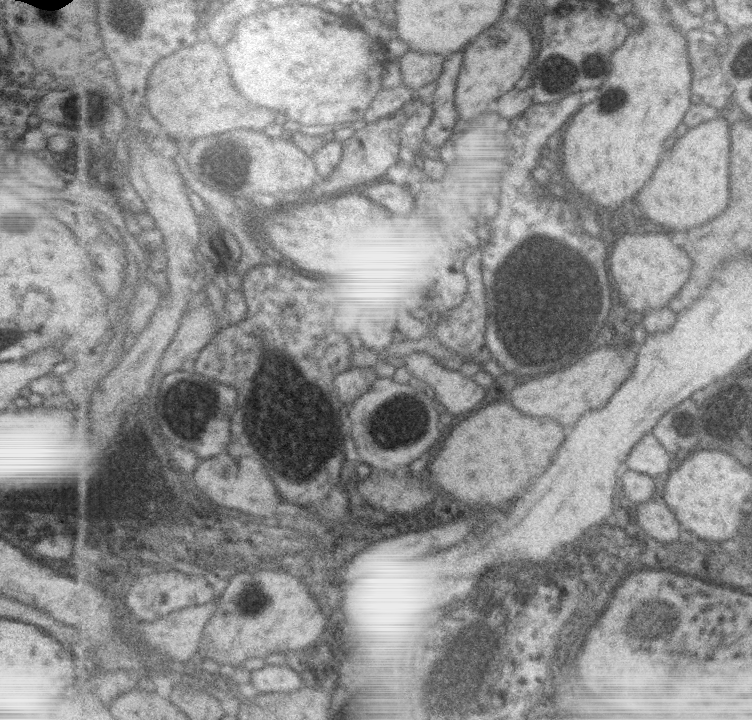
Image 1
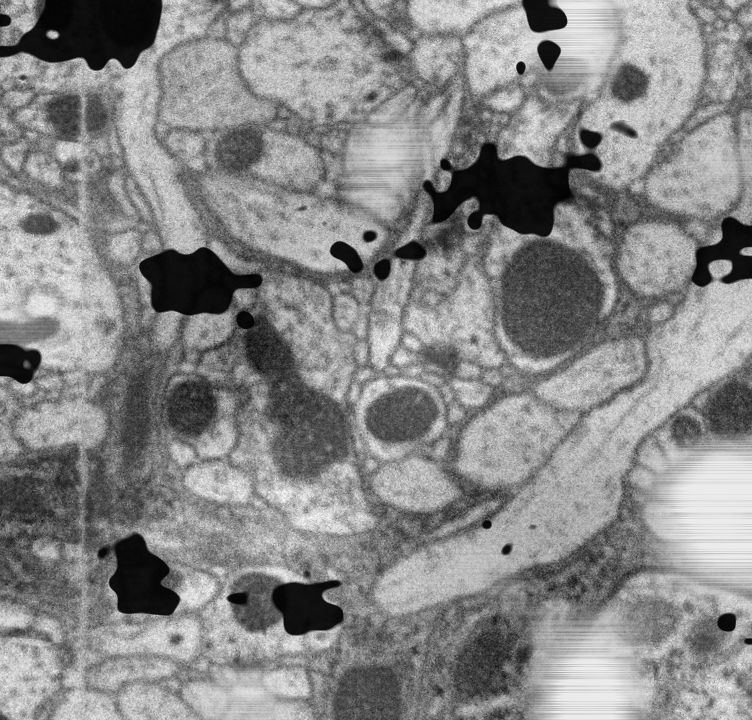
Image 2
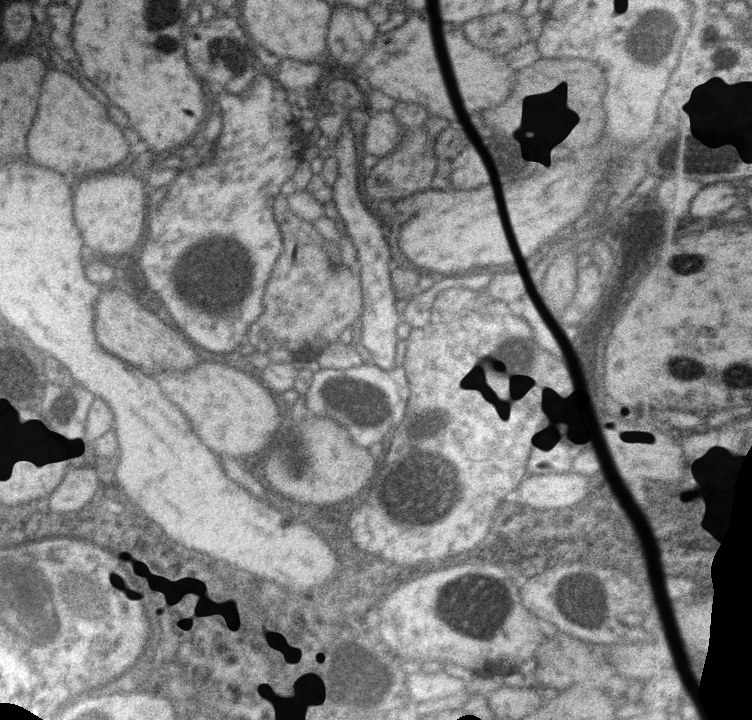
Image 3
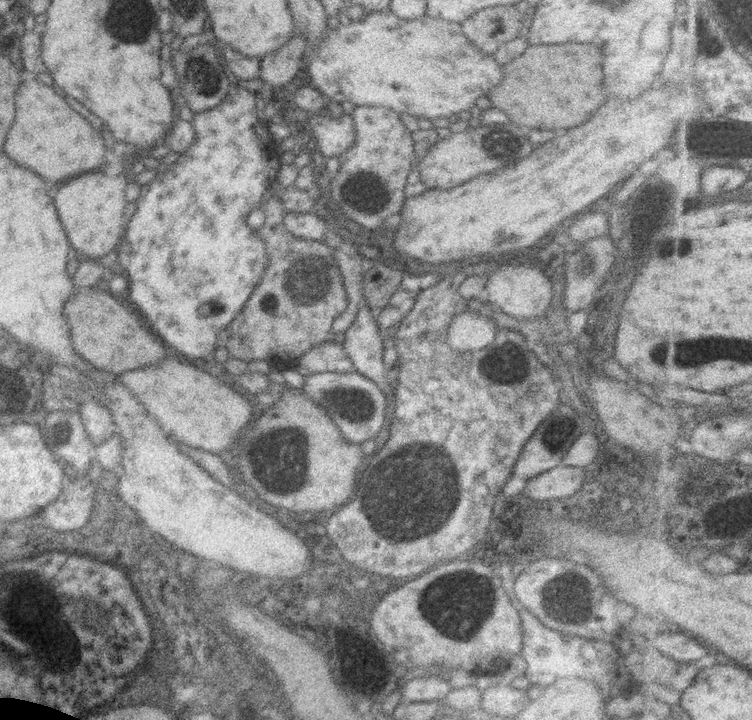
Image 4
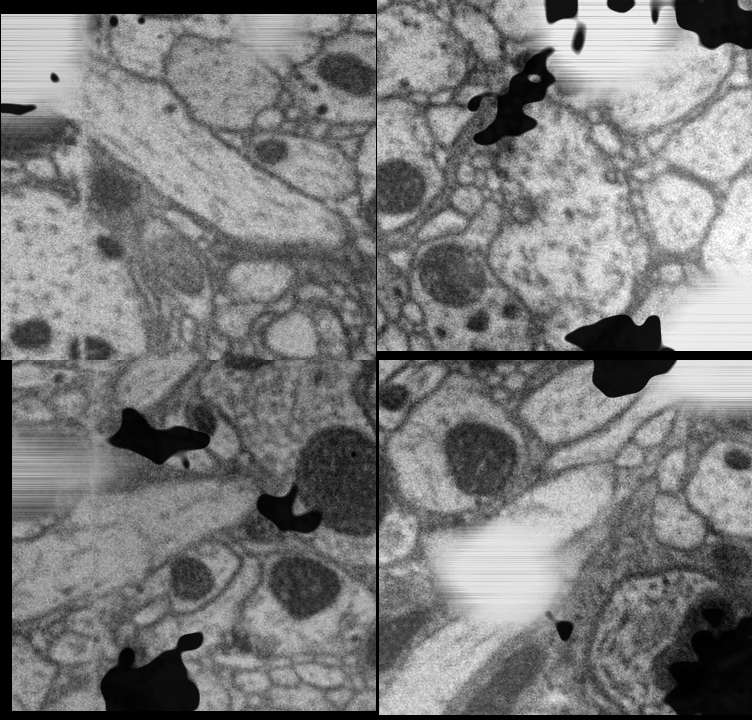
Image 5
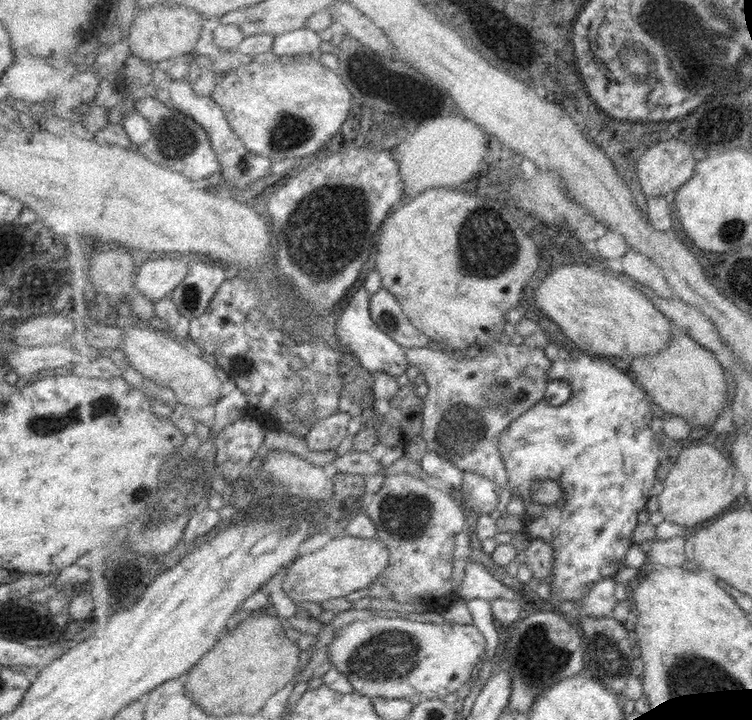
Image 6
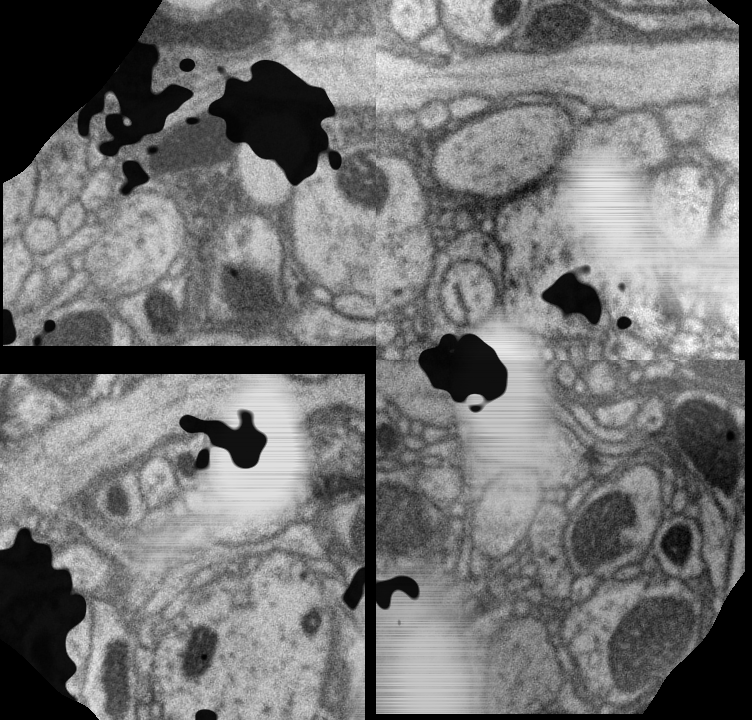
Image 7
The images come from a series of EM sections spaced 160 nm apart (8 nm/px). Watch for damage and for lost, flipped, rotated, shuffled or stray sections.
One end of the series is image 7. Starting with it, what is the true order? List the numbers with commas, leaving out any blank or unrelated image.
7, 6, 5, 4, 3, 2, 1

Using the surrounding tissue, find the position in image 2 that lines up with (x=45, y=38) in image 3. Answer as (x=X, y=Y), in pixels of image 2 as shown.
(x=746, y=77)

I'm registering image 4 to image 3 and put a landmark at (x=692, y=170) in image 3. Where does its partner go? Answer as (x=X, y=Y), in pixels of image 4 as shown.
(x=695, y=154)

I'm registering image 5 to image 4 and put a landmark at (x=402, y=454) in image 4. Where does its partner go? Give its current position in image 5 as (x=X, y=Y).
(x=355, y=442)

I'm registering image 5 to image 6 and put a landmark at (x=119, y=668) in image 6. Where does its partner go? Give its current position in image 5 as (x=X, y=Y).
(x=97, y=84)

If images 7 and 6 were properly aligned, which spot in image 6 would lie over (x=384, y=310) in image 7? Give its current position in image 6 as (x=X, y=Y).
(x=427, y=343)

